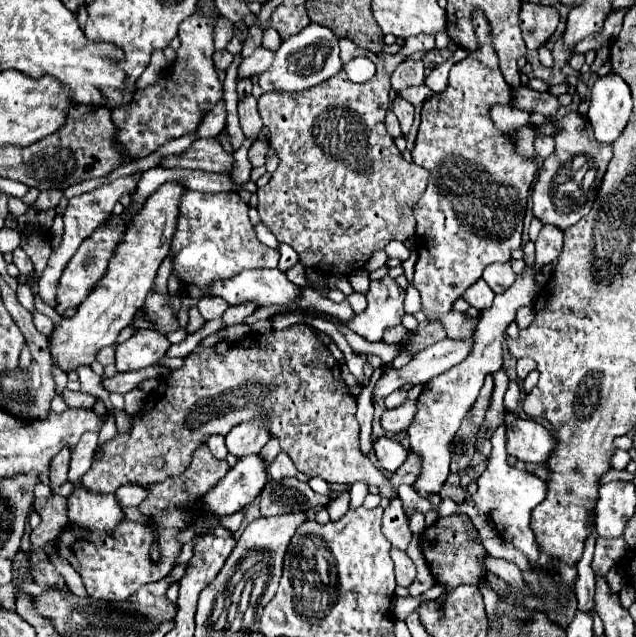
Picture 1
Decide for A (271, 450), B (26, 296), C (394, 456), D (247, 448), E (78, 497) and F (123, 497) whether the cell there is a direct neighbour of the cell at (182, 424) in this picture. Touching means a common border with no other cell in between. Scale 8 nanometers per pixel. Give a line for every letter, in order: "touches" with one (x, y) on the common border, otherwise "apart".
A: touches (278, 441)
B: apart
C: touches (384, 471)
D: touches (247, 422)
E: touches (92, 491)
F: touches (129, 483)

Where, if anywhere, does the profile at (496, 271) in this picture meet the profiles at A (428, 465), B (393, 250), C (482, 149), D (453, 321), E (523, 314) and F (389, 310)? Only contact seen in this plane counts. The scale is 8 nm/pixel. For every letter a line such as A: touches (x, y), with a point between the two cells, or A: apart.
A: touches (508, 287)
B: apart
C: touches (493, 262)
D: apart
E: apart
F: apart

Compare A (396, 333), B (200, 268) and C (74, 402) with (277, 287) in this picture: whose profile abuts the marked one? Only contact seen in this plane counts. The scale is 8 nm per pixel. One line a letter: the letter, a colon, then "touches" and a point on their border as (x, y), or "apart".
A: apart
B: touches (236, 274)
C: apart

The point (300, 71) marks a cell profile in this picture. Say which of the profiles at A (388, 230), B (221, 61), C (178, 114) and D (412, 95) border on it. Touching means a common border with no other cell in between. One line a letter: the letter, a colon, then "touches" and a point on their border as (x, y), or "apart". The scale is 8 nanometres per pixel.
A: touches (303, 90)
B: apart
C: apart
D: apart

